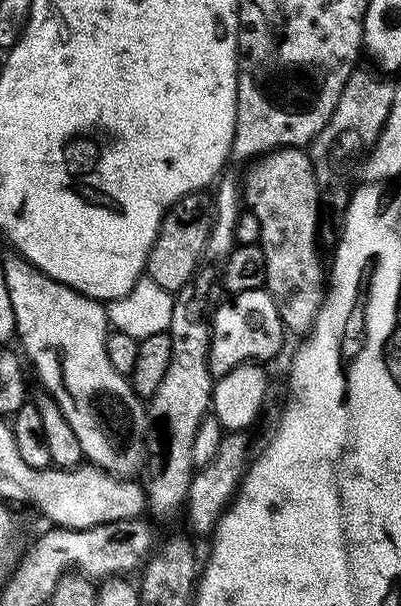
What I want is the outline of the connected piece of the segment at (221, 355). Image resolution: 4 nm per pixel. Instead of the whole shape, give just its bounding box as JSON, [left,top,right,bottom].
[209,288,285,377]

